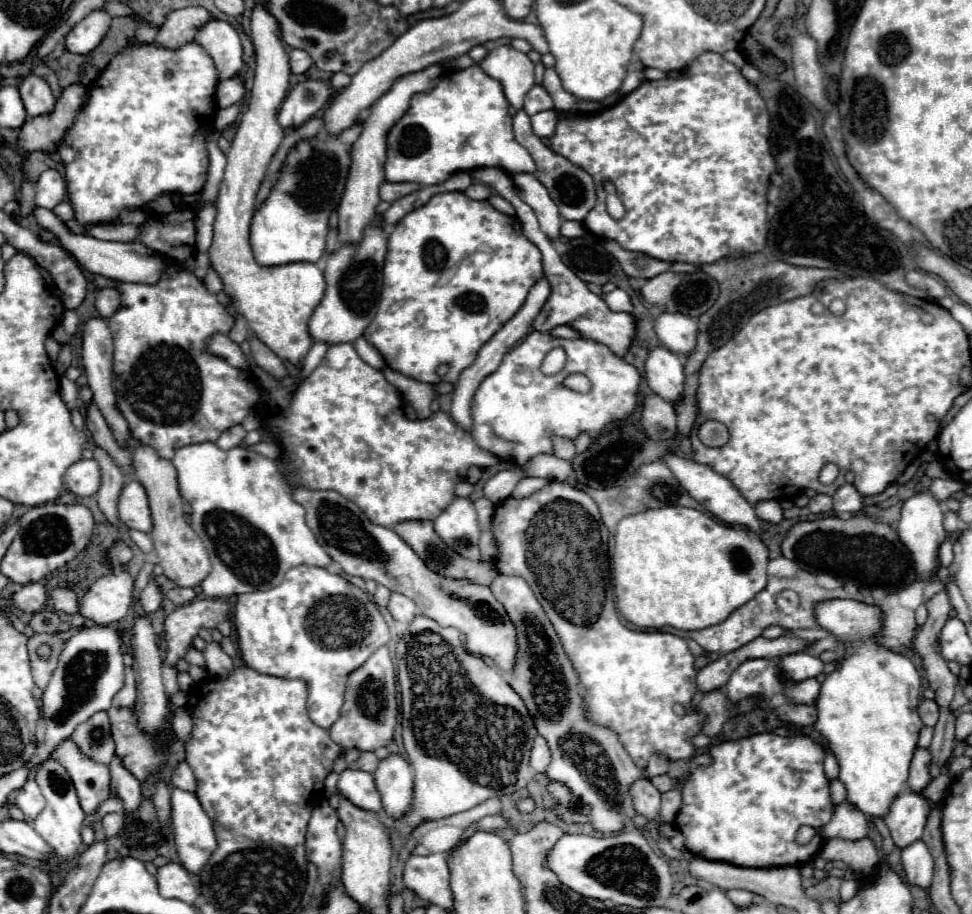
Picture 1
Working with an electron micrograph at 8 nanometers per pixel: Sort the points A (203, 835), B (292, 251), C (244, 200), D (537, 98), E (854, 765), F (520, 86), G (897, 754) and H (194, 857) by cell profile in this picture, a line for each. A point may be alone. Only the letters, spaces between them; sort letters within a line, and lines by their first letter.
A H
B
C
D
E G
F

